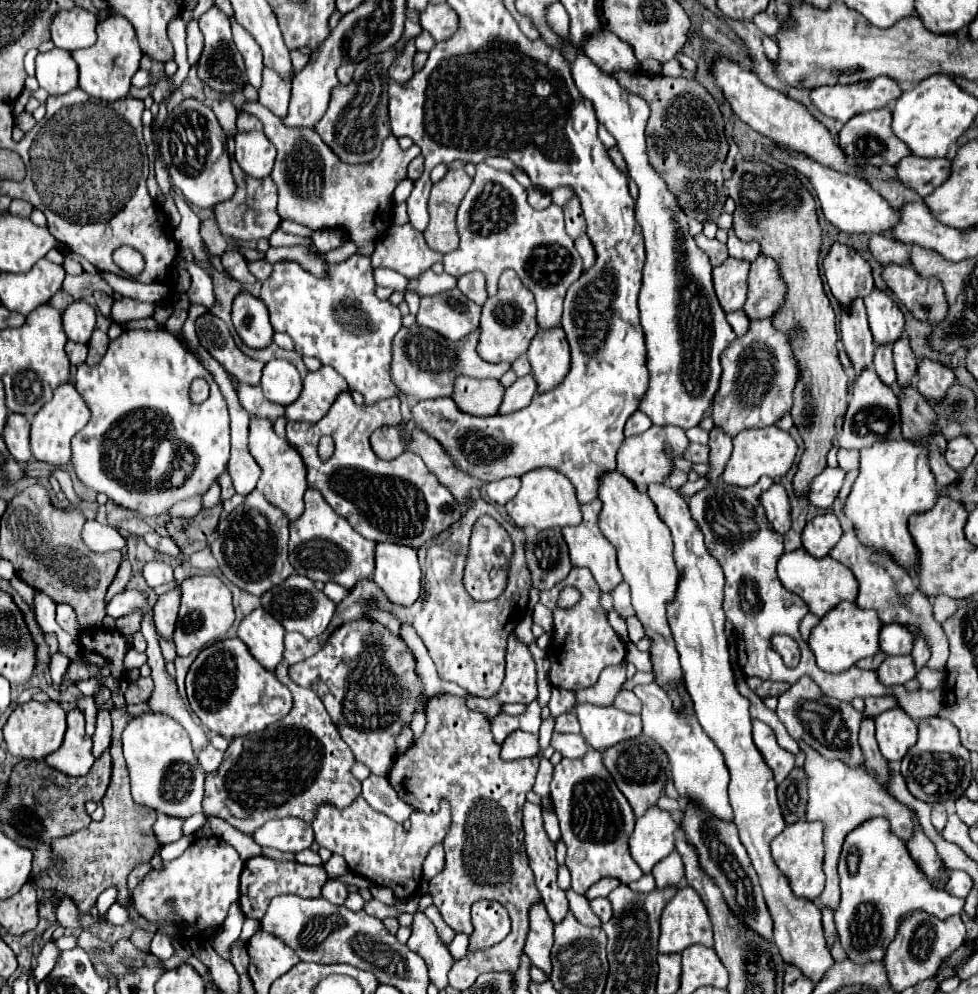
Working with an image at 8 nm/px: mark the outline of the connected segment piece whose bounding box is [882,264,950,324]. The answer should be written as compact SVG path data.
M888 264L882 278L916 320L938 324L946 318L950 306L938 278L922 278L912 266L898 264Z

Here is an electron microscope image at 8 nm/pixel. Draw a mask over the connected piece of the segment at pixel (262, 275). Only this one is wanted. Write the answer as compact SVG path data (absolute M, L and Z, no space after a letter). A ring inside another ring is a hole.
M266 260L250 262L250 264L248 264L248 268L250 268L250 272L252 272L260 282L264 282L264 280L270 276L270 272L272 272L272 264L270 264L270 262L266 262Z

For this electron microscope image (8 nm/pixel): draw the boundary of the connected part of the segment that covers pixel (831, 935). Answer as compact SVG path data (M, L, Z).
M822 908L822 926L824 926L828 948L832 950L832 946L838 940L838 930L836 930L836 924L834 924L834 914L830 910L824 910L824 908Z

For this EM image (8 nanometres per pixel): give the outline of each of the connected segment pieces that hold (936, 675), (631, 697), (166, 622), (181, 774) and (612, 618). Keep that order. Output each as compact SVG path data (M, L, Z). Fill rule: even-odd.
M922 668L916 678L918 678L918 682L924 690L934 690L934 688L940 688L946 682L946 670Z
M620 690L616 700L614 700L614 708L622 710L622 712L630 712L630 714L640 714L640 702L638 696L630 690Z
M178 588L162 594L158 598L158 602L154 604L154 624L156 624L156 630L168 642L174 636L178 608L180 608L180 590Z
M154 712L134 716L122 732L122 744L132 780L132 796L138 804L178 818L202 812L204 770L192 754L186 730L174 718Z
M610 610L608 612L608 622L610 622L610 626L618 632L618 636L624 640L624 642L628 642L628 632L626 632L626 622L614 612L614 610Z

